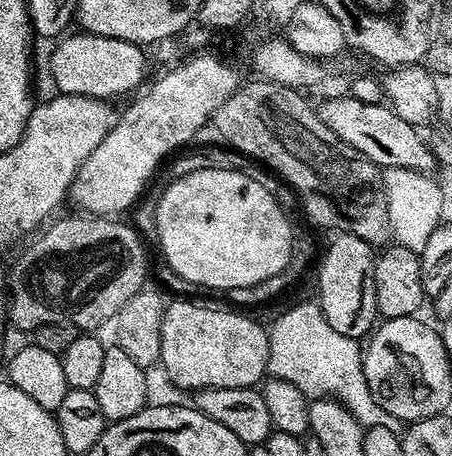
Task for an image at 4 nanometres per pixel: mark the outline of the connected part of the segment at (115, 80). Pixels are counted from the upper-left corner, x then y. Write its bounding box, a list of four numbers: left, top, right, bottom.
[52,33,147,100]

